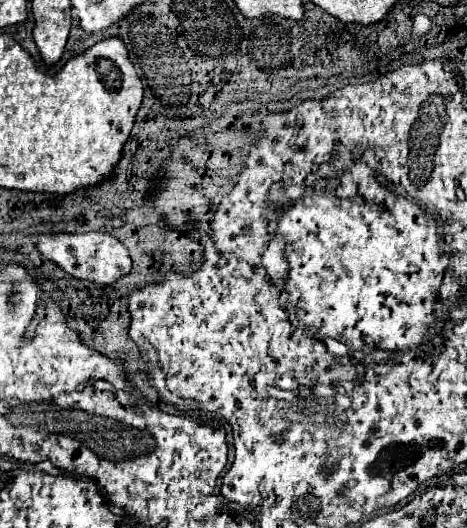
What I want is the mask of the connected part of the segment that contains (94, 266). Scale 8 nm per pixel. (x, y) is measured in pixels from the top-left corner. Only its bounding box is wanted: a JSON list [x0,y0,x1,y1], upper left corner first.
[37,232,131,284]

